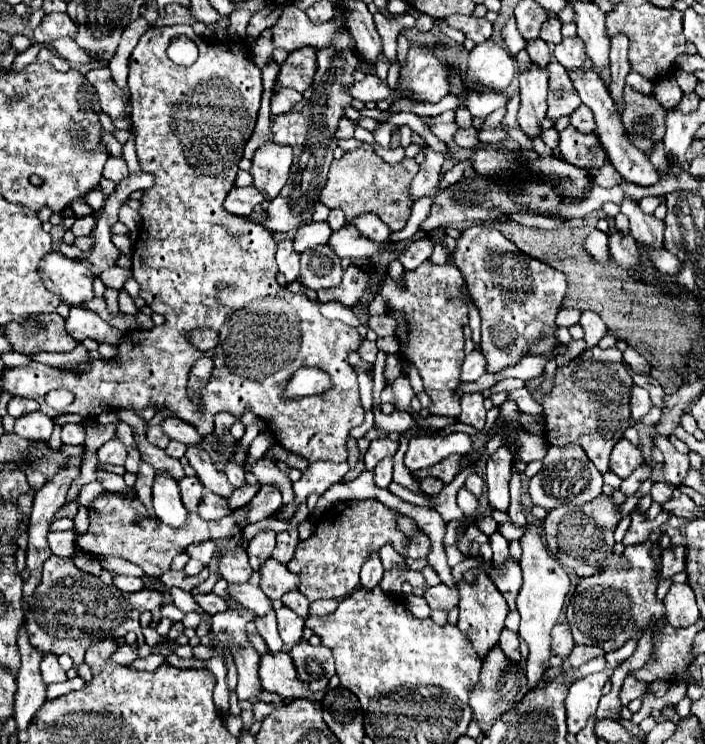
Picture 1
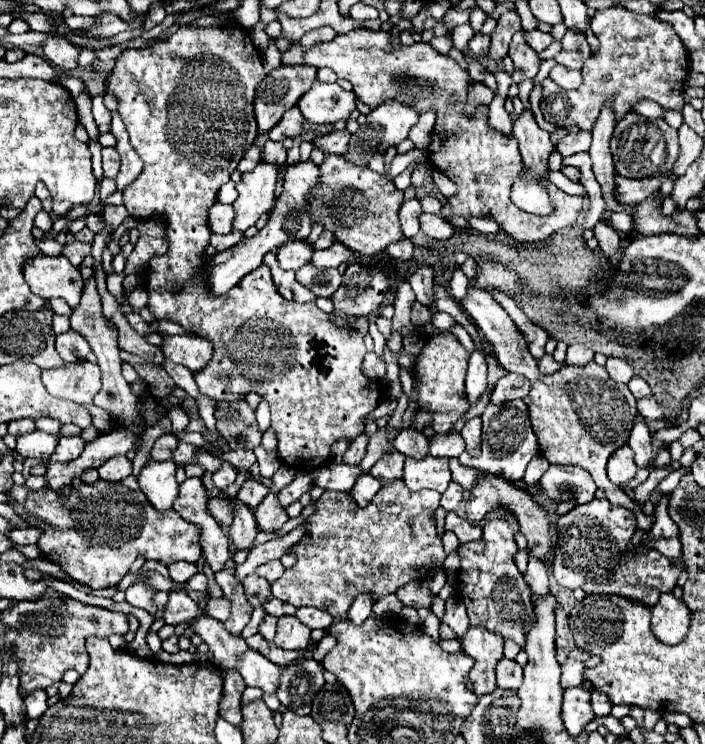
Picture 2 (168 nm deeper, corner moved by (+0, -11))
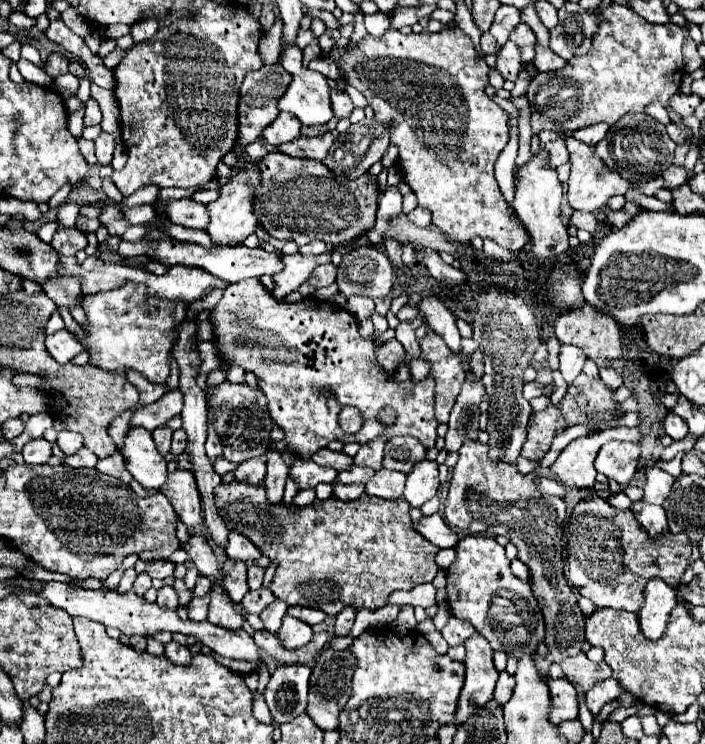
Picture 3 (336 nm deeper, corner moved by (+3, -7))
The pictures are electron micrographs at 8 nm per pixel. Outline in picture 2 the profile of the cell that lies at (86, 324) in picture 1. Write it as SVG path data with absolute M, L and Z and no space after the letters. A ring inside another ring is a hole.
M68 330L56 336L56 350L64 362L80 362L86 360L86 354L90 352L90 344L88 340L84 340L84 336L80 336L80 332Z

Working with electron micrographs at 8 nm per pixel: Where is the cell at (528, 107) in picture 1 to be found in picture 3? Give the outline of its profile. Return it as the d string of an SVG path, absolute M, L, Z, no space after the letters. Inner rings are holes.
M537 152L531 158L531 162L519 170L515 202L513 202L517 218L521 220L521 224L525 224L525 230L529 232L529 240L533 246L531 254L537 260L549 260L549 258L555 258L555 256L563 254L565 250L569 250L569 234L559 218L559 204L561 204L561 196L563 196L561 182L557 180L557 172L553 168L545 168L545 166L547 166L547 156Z

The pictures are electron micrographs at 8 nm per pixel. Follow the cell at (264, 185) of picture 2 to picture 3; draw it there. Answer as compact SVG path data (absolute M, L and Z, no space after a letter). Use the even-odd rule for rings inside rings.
M245 162L243 170L225 186L219 188L219 198L207 204L207 212L209 212L209 226L205 228L205 232L209 232L209 238L213 244L217 246L237 246L241 244L247 236L255 234L257 230L257 218L253 214L253 188L257 188L259 184L259 170L255 168L253 162Z

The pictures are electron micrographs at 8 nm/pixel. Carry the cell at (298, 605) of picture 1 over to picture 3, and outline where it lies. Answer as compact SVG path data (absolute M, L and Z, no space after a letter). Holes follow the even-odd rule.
M259 588L259 590L251 590L243 596L241 600L241 606L245 612L249 614L259 614L261 610L265 610L265 606L269 606L271 602L275 600L273 592L267 590L267 588Z

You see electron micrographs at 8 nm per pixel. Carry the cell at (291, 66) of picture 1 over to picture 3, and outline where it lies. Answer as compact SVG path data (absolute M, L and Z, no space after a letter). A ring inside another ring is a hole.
M271 64L271 66L261 66L255 72L249 72L241 84L241 100L239 100L239 132L237 132L237 146L247 146L255 142L261 132L277 118L277 102L283 96L283 92L289 86L289 72L281 68L281 64Z

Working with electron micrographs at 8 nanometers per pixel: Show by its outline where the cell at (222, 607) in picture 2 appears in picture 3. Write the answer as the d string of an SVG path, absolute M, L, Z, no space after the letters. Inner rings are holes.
M209 594L205 598L193 598L189 602L189 618L191 620L207 620L207 606L209 606Z

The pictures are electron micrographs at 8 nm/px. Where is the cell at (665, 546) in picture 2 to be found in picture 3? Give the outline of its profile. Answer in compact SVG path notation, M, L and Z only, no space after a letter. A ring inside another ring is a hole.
M639 500L631 504L631 512L637 516L637 522L649 532L649 536L659 536L667 530L667 516L661 506Z

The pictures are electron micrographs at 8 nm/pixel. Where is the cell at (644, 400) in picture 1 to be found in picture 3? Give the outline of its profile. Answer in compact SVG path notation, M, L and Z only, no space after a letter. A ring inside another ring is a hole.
M657 466L647 468L647 484L645 484L643 500L649 502L649 504L663 504L665 498L669 496L669 492L671 492L673 480L675 480L673 476L659 470Z

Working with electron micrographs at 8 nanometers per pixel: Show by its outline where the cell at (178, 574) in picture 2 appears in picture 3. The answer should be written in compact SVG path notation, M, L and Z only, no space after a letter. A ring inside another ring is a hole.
M139 560L135 564L135 570L137 572L147 572L151 578L167 578L173 574L173 564L171 562L165 562L165 560L157 560L157 562L145 562L145 560Z

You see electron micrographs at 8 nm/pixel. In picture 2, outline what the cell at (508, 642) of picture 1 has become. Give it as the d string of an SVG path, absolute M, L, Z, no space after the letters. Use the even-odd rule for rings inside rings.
M502 658L496 666L496 678L498 678L500 688L518 690L522 684L522 666L516 660Z

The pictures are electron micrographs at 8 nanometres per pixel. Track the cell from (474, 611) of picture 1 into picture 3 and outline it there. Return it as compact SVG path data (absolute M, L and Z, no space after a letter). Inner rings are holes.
M473 634L467 642L465 656L465 684L457 702L455 726L461 726L477 708L483 708L495 690L495 682L499 672L493 666L493 650L485 638Z

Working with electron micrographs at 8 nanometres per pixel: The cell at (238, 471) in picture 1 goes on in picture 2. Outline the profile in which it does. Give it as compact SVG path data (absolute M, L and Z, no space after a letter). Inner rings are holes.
M224 464L224 468L220 468L218 472L212 474L212 480L214 480L216 488L224 490L224 488L228 488L236 480L236 470L230 464Z

